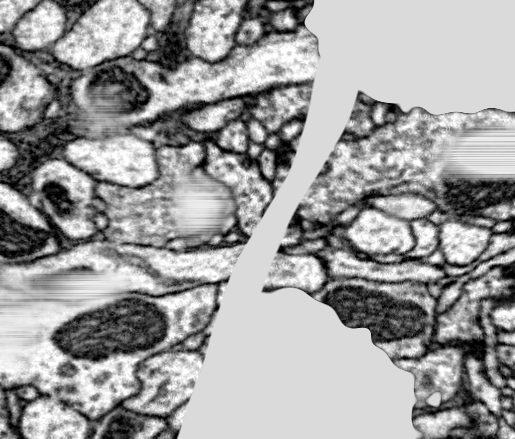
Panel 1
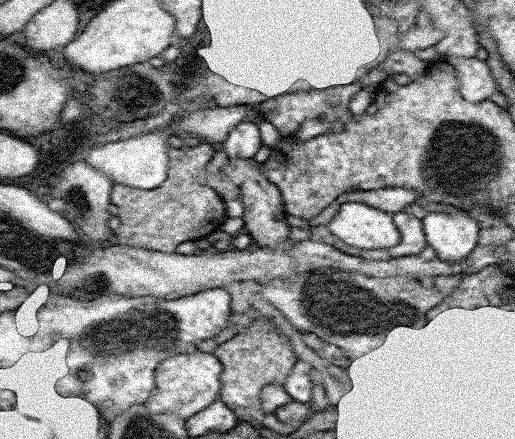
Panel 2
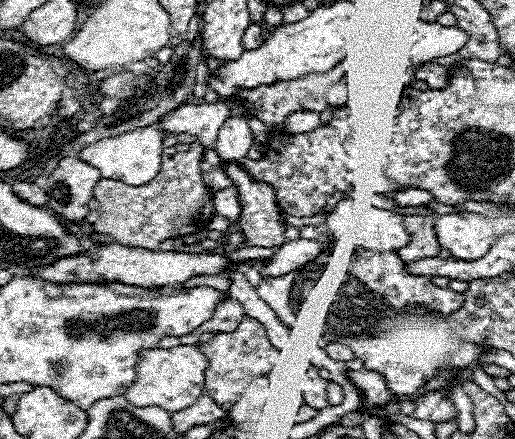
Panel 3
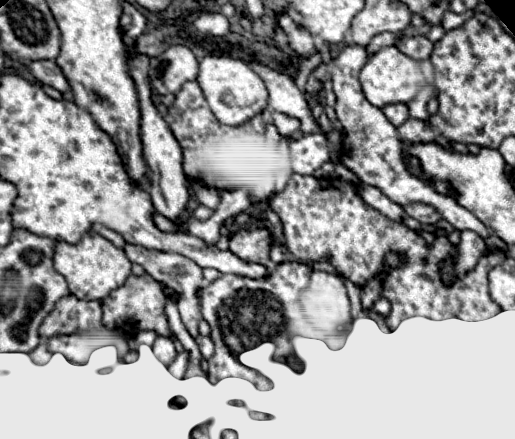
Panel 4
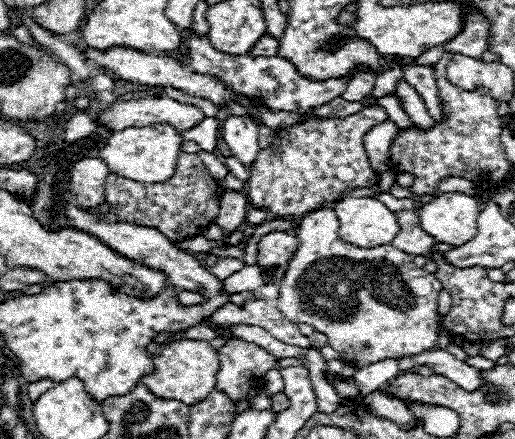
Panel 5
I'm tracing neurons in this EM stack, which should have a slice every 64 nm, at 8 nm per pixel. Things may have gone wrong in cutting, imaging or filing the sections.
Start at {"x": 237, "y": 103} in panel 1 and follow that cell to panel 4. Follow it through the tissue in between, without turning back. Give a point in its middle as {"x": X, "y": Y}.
{"x": 285, "y": 96}

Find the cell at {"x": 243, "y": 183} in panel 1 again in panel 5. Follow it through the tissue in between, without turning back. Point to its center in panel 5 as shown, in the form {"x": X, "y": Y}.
{"x": 275, "y": 251}

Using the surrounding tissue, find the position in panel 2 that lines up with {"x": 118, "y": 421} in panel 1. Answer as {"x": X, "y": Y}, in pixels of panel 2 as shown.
{"x": 135, "y": 427}

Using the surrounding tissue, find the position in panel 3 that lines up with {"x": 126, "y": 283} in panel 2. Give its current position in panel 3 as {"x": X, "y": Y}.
{"x": 102, "y": 277}

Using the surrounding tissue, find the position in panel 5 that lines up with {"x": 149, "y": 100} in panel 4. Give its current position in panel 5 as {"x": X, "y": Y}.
{"x": 96, "y": 223}

